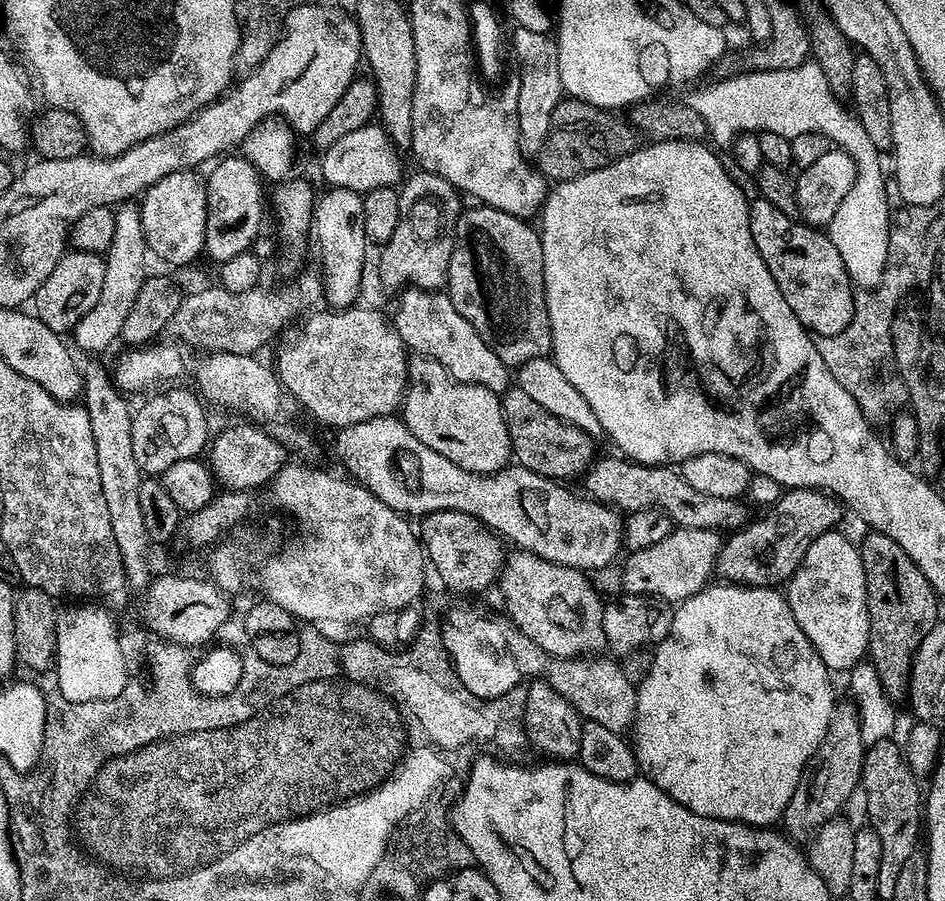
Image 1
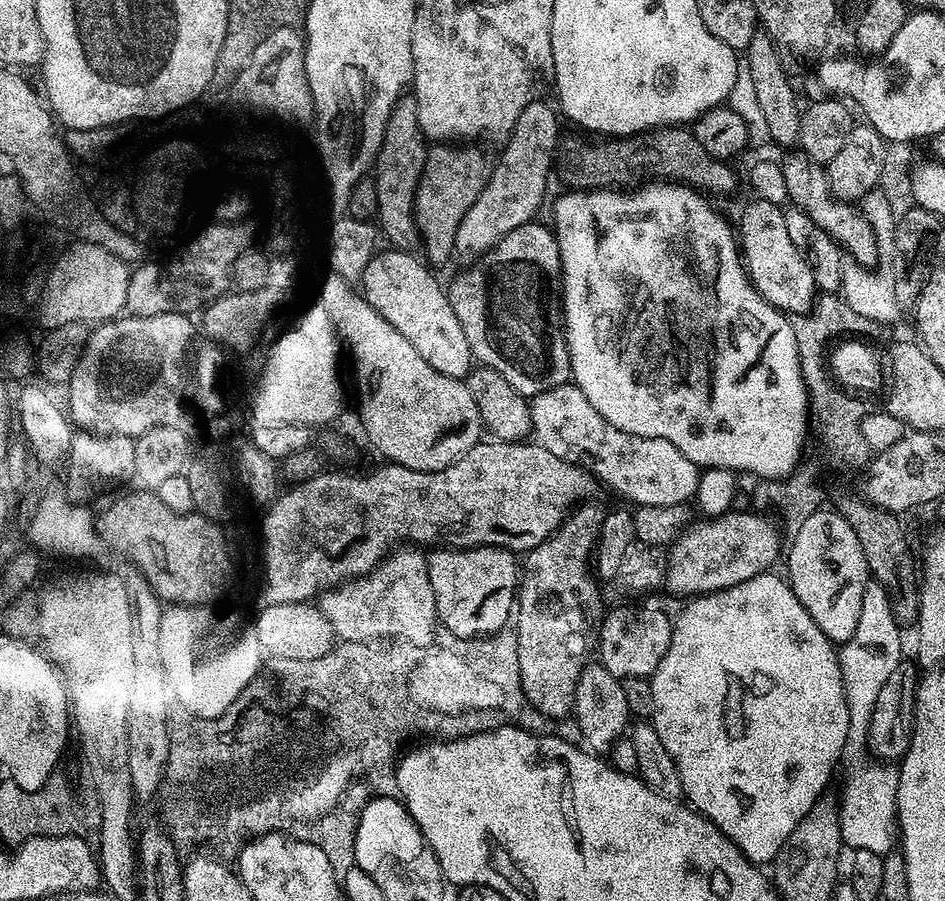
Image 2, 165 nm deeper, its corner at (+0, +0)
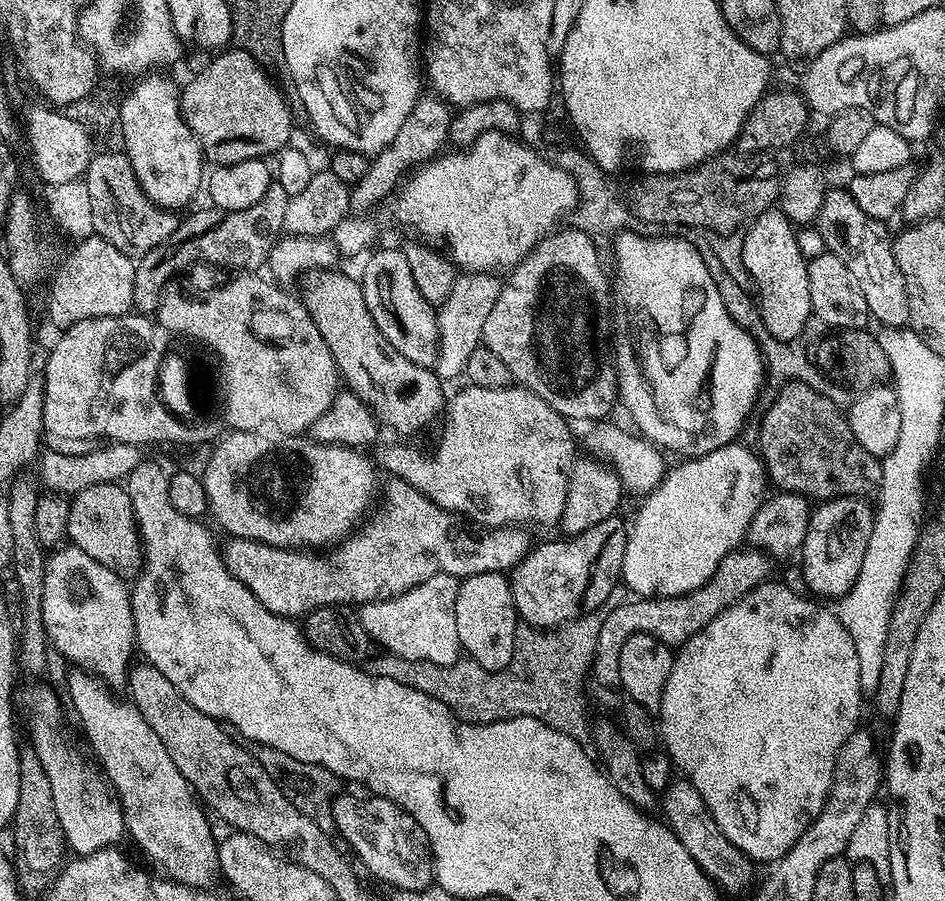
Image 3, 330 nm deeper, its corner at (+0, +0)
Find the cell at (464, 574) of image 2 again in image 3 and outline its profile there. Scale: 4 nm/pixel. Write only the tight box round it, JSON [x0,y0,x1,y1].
[456,572,518,672]

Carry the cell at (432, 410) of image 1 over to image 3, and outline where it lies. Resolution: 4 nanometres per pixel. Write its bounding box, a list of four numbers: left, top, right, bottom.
[302,270,446,437]

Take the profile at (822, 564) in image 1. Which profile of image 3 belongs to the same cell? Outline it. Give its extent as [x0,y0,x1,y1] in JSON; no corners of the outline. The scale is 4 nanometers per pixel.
[798,496,873,598]

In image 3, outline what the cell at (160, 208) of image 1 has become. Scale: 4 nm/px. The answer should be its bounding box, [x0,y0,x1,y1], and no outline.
[118,70,206,210]

